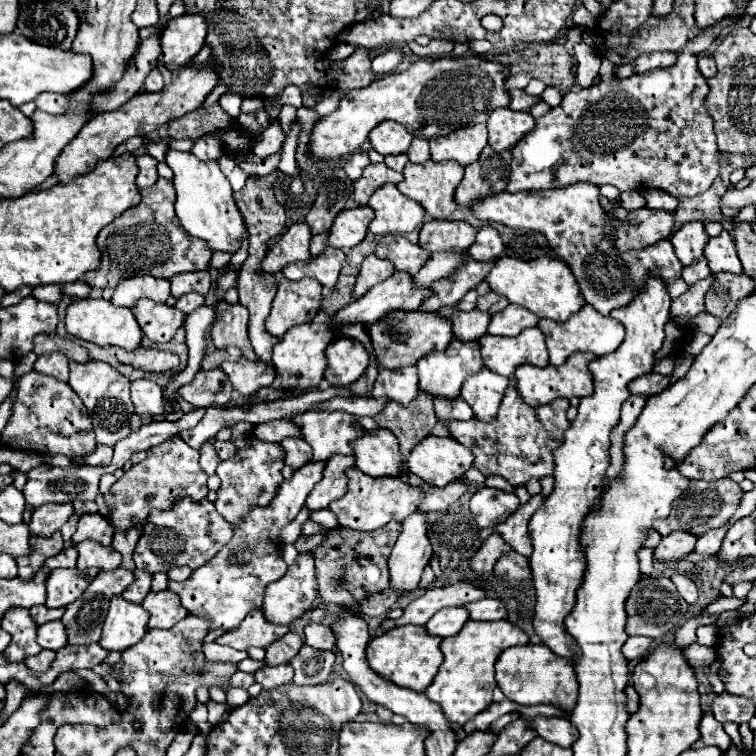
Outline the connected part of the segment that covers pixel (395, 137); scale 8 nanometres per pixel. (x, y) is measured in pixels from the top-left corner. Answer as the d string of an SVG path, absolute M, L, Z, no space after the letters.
M385 120L385 122L377 124L373 128L373 132L369 132L371 148L383 156L407 152L411 140L413 140L413 136L409 132L405 132L405 128L401 128L401 124L393 122L393 120Z

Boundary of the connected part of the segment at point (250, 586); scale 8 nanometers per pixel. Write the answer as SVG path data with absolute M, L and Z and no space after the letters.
M309 462L303 468L295 470L291 480L285 480L273 498L273 502L265 508L255 506L241 518L241 524L235 526L235 534L231 542L217 552L207 564L197 568L183 582L169 582L169 590L177 592L181 604L195 616L209 616L213 620L213 628L221 628L225 632L237 628L243 618L263 604L265 586L283 578L287 572L285 560L277 554L281 540L279 530L287 526L303 508L313 486L323 478L325 462Z

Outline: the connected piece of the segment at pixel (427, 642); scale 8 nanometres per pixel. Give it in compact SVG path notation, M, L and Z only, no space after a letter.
M395 626L387 632L383 632L381 636L375 636L369 646L367 646L367 662L369 666L383 678L391 680L393 684L401 684L409 690L415 692L425 692L427 686L433 682L439 666L441 666L441 644L443 638L439 636L431 636L425 626Z

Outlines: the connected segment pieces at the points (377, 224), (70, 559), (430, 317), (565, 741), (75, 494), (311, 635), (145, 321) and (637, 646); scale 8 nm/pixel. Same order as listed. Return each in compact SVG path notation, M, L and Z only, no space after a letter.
M385 184L375 190L369 198L369 206L375 210L375 220L371 222L369 230L381 236L411 232L425 220L425 208L403 196L393 184Z
M67 548L61 550L57 556L51 556L49 560L45 560L45 566L55 570L55 568L73 568L77 564L77 550L75 548Z
M391 310L387 312L377 324L371 324L369 336L373 340L377 362L385 368L405 368L411 364L417 364L417 360L425 354L429 354L433 348L441 350L447 348L447 344L453 340L449 318L439 316L437 312L409 312L409 310Z
M533 718L531 724L541 738L561 748L571 748L579 738L577 728L567 718Z
M37 466L27 472L27 484L23 488L25 500L29 506L39 508L49 502L75 502L75 500L95 500L97 490L87 490L95 488L99 484L99 478L103 474L111 474L111 466L69 466L69 468L53 468L53 466Z
M311 622L305 626L305 644L319 648L319 650L333 650L335 648L335 634L329 626Z
M149 298L137 300L137 304L131 308L135 314L141 330L149 340L153 342L169 342L171 336L183 326L185 314L177 312L177 308L167 306L167 304L157 304Z
M629 636L627 642L623 644L623 656L627 660L645 658L649 654L649 646L651 646L649 638L645 638L645 636Z

